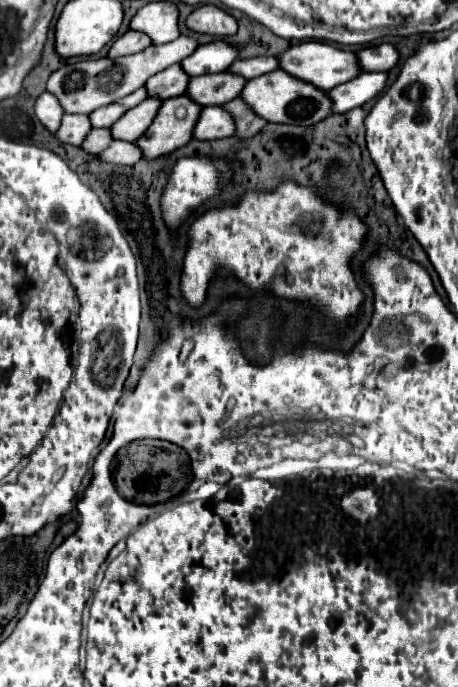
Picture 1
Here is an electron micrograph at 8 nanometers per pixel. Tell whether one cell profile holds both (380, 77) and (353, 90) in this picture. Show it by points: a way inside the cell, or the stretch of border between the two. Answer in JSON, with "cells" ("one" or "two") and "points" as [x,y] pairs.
{"cells":"one","points":[[367,84]]}

